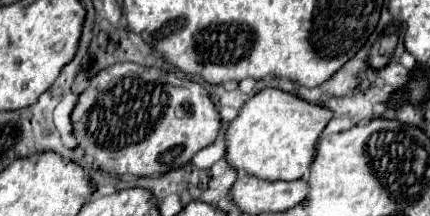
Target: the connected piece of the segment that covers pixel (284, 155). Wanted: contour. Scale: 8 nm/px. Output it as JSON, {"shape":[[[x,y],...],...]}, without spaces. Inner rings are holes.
{"shape":[[[264,88],[248,98],[238,116],[230,122],[224,134],[226,162],[260,180],[298,180],[308,172],[318,136],[330,118],[332,112],[328,108],[314,106],[276,88]]]}

